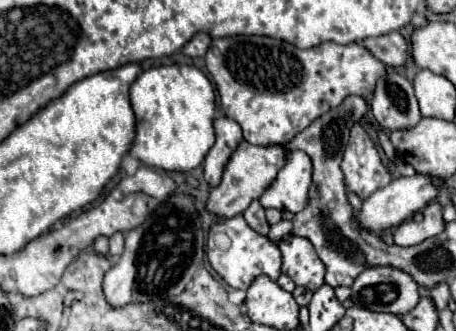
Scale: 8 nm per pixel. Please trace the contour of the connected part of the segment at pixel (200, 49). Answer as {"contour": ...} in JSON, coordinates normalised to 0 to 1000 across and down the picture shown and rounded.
{"contour":[[[432,100],[401,136],[397,154],[414,172],[445,172],[454,160],[458,136],[463,136],[463,112],[454,100]]]}

